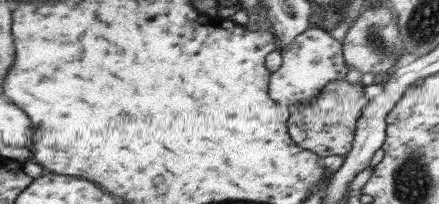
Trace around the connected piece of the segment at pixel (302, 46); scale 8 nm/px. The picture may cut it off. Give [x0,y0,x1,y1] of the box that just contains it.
[269,27,346,107]

